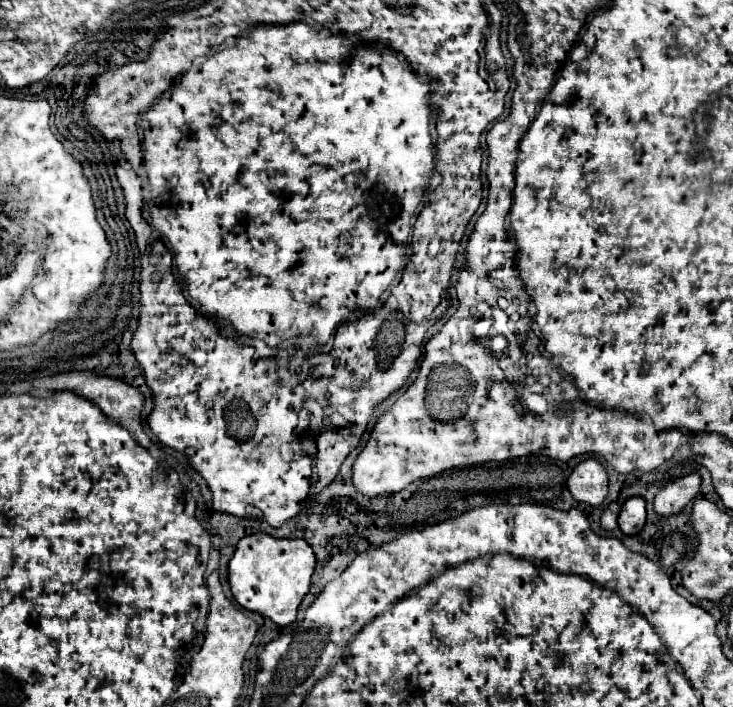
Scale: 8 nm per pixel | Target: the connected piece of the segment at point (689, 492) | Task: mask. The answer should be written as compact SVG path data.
M688 474L672 484L666 484L654 498L654 510L660 516L674 516L684 510L688 502L700 492L700 476Z

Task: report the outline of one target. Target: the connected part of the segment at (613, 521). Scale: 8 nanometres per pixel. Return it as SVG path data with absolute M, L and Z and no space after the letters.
M612 502L604 514L602 514L602 520L600 520L600 526L608 532L612 532L616 526L618 526L618 514L620 514L620 504L618 502Z

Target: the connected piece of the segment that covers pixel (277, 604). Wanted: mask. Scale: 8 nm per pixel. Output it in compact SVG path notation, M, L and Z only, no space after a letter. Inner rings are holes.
M264 532L244 536L232 560L228 562L228 582L240 606L270 618L278 626L290 626L296 620L296 610L308 594L310 578L316 566L312 548L304 540L272 538Z

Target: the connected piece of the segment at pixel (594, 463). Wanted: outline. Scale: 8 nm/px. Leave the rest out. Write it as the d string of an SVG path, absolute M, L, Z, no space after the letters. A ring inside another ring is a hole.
M586 458L574 468L566 486L574 500L586 502L590 506L600 506L608 494L608 476L596 458Z

